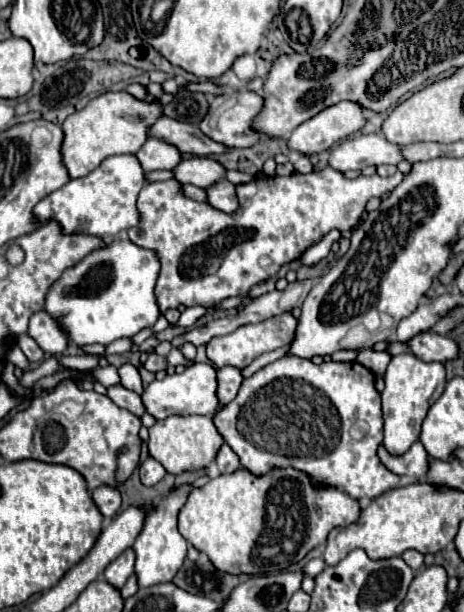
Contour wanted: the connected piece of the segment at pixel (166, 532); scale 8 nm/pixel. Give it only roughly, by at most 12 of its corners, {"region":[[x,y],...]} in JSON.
{"region":[[180,485],[160,495],[134,543],[140,587],[172,581],[188,543],[178,513],[190,491]]}

